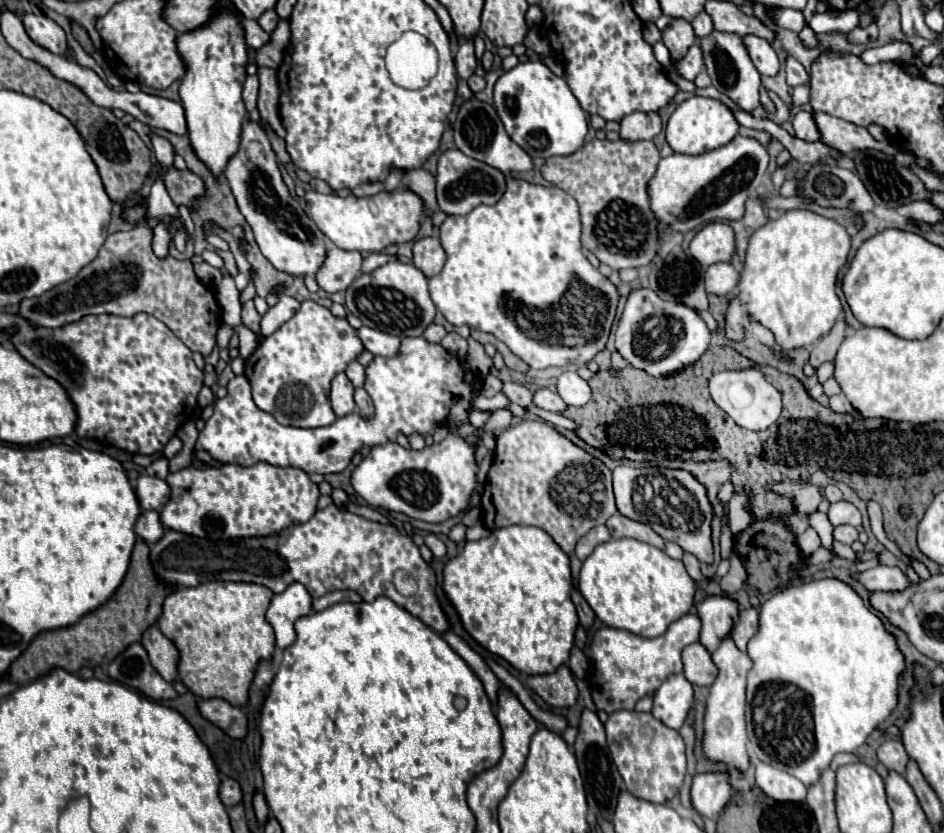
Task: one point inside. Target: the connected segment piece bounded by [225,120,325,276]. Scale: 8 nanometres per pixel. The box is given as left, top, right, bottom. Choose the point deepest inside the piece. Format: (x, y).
(288, 238)

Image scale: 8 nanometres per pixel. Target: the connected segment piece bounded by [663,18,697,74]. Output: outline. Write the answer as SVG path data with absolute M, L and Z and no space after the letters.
M673 20L673 24L669 28L663 30L663 44L669 48L671 52L671 72L677 74L675 64L685 56L685 50L689 50L689 46L695 44L695 34L689 22L685 20Z

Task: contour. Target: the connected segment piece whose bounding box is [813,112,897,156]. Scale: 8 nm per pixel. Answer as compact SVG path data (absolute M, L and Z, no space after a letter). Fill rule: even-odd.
M813 112L813 120L815 120L819 134L821 134L819 140L823 144L827 144L829 148L835 148L843 154L849 154L855 150L865 150L865 148L875 148L875 150L881 150L889 156L897 154L897 148L889 140L877 142L867 132L867 128L853 126L851 122L845 122L841 118L833 118L825 112Z

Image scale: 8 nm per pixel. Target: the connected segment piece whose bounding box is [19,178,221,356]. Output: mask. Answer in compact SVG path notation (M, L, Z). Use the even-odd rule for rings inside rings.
M161 178L153 180L153 188L151 188L151 196L149 196L149 218L151 222L147 226L137 226L131 228L127 232L113 232L107 236L105 244L99 250L99 256L85 266L73 280L55 286L53 290L45 292L43 296L37 298L27 298L21 302L21 310L19 316L31 320L35 326L45 326L45 328L59 328L65 326L69 322L77 322L81 316L85 314L117 314L117 316L133 316L137 312L147 312L151 316L155 316L157 320L165 322L169 326L169 330L191 350L191 352L201 352L203 356L209 356L211 350L215 348L215 336L217 330L221 326L221 308L215 300L213 288L203 284L195 272L193 272L193 264L189 260L175 260L171 256L167 256L165 260L159 260L153 250L151 250L151 228L155 222L159 222L165 214L173 214L177 206L173 204L173 200L167 194L167 188L163 184Z

